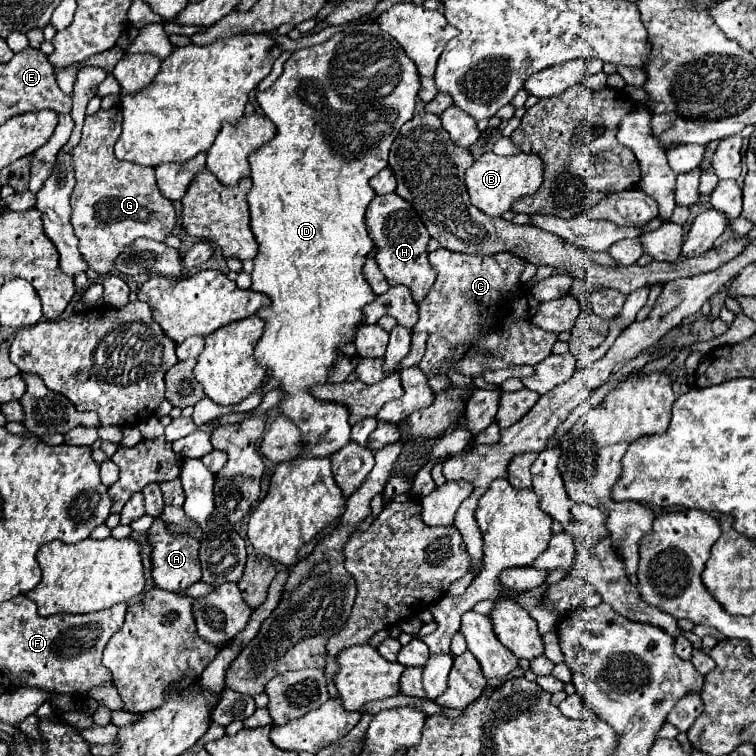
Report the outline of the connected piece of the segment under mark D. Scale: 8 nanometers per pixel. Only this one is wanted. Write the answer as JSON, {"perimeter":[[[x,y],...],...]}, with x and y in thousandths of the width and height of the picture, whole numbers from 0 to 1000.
{"perimeter":[[[485,29],[485,48],[483,48],[483,37],[464,37],[464,40],[456,40],[438,48],[433,56],[427,58],[419,58],[419,61],[411,61],[411,63],[401,63],[401,66],[393,66],[385,71],[385,77],[377,82],[377,90],[374,90],[374,98],[364,106],[364,111],[348,122],[340,122],[340,135],[345,140],[345,146],[351,148],[351,153],[364,164],[366,169],[366,177],[361,185],[356,185],[353,190],[348,190],[348,196],[343,193],[337,201],[329,204],[329,217],[332,217],[332,241],[335,241],[335,249],[332,254],[327,257],[327,267],[329,267],[329,280],[332,280],[332,307],[343,323],[343,331],[340,331],[340,339],[335,341],[335,360],[332,360],[332,368],[335,368],[335,376],[332,376],[332,384],[337,386],[345,386],[351,392],[356,392],[358,402],[356,405],[348,405],[340,415],[353,426],[351,429],[351,437],[348,437],[348,444],[343,450],[343,455],[337,458],[337,474],[343,476],[343,481],[348,481],[361,500],[372,503],[372,511],[374,511],[374,519],[377,519],[377,526],[372,532],[372,545],[380,548],[380,553],[385,553],[390,558],[390,563],[398,569],[401,574],[401,603],[398,606],[406,606],[403,601],[409,603],[438,603],[440,598],[446,598],[448,593],[454,593],[462,582],[464,582],[464,563],[459,561],[459,542],[451,537],[451,534],[438,534],[438,532],[425,532],[425,529],[417,529],[409,519],[409,511],[411,508],[419,508],[419,505],[435,505],[435,495],[438,495],[438,487],[440,481],[454,474],[451,466],[446,463],[451,455],[462,455],[467,452],[467,444],[472,439],[472,434],[480,429],[480,405],[488,402],[491,397],[496,397],[496,389],[491,386],[491,378],[485,376],[485,370],[480,368],[480,349],[485,344],[485,333],[493,331],[493,323],[491,323],[491,315],[485,310],[485,302],[483,302],[483,278],[485,278],[485,270],[496,262],[496,254],[491,254],[488,249],[488,238],[501,230],[509,220],[512,220],[512,206],[515,206],[515,196],[522,185],[522,180],[528,177],[528,169],[546,156],[546,146],[549,146],[549,132],[552,132],[552,122],[554,122],[554,95],[546,85],[546,79],[536,71],[536,66],[522,56],[522,50],[517,48],[507,48],[504,50],[504,40],[496,29]]]}

